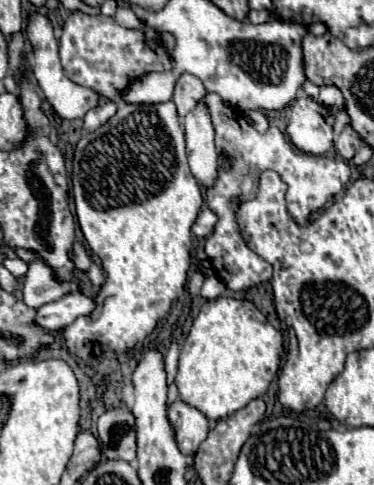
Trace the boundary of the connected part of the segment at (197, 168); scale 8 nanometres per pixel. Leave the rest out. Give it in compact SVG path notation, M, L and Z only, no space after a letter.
M202 98L192 112L184 116L186 130L186 154L194 178L202 186L212 186L216 180L216 148L214 148L214 124L206 100Z

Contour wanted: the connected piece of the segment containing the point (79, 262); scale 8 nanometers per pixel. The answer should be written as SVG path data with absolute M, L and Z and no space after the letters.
M74 242L74 264L76 264L76 268L80 268L84 272L92 264L92 260L90 260L90 256L88 256L88 252L86 252L86 248L84 248L82 242Z

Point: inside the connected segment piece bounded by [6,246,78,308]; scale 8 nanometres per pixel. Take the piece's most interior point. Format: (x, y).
(41, 286)

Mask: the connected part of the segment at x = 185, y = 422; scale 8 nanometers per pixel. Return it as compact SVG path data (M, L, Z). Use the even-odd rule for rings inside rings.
M180 398L170 404L168 418L176 430L176 442L180 452L186 456L194 456L200 442L208 434L208 418Z

